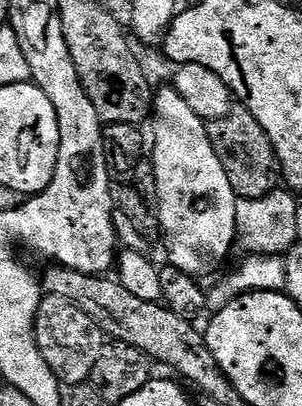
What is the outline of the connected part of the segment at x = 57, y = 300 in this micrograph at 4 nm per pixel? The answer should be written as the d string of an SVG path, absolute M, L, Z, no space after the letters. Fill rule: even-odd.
M52 294L44 295L38 306L38 314L35 317L35 339L38 350L49 364L50 370L67 388L79 386L90 379L93 368L100 360L101 352L107 343L106 334L93 318L71 300Z

